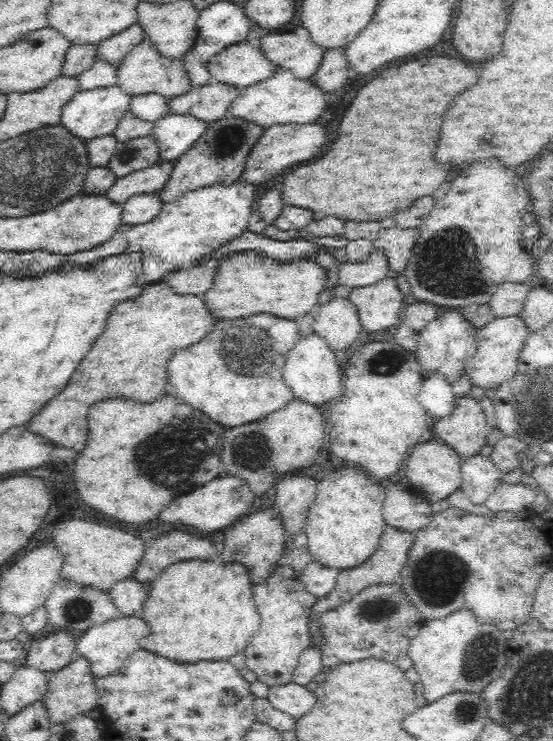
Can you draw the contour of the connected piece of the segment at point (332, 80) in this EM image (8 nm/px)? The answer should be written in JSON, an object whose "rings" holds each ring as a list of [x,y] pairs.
{"rings":[[[345,47],[328,49],[318,66],[316,75],[311,80],[318,83],[327,93],[342,88],[354,73],[348,59],[346,59]]]}

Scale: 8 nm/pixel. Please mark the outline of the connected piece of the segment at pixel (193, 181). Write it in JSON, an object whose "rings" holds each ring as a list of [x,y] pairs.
{"rings":[[[226,115],[210,123],[208,130],[200,140],[197,140],[195,146],[176,160],[170,180],[160,190],[162,201],[172,202],[175,198],[193,190],[240,177],[246,168],[250,152],[255,148],[264,131],[265,128],[260,124],[254,124],[234,115]]]}

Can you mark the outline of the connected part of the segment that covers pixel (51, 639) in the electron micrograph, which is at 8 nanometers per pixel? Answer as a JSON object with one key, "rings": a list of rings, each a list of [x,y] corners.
{"rings":[[[60,629],[56,633],[42,633],[27,645],[22,661],[44,672],[54,672],[72,660],[76,645],[76,634],[68,631]]]}

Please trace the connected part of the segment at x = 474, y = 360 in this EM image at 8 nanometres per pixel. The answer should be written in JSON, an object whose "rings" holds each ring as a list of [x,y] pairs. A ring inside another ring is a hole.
{"rings":[[[494,317],[490,324],[477,330],[477,347],[464,368],[472,384],[482,388],[498,388],[517,373],[520,352],[531,332],[522,317]]]}

